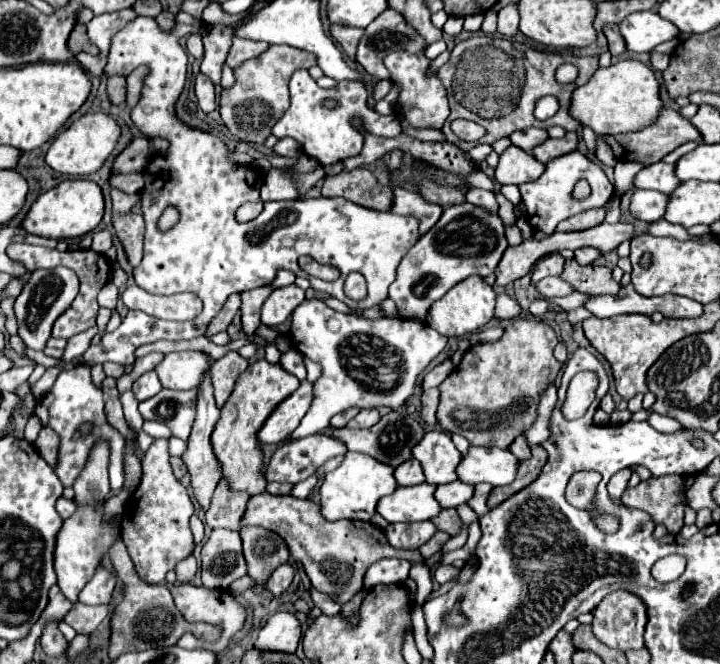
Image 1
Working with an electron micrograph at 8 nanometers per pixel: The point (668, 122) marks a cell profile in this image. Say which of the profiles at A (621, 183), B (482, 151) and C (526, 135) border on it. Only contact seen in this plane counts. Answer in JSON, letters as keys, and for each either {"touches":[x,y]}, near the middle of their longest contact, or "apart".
{"A":{"touches":[632,161]},"B":"apart","C":"apart"}

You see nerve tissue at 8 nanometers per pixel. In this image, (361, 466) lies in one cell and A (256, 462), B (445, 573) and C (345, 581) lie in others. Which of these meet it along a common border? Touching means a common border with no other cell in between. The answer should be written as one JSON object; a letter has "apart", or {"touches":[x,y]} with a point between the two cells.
{"A":"apart","B":"apart","C":{"touches":[354,519]}}

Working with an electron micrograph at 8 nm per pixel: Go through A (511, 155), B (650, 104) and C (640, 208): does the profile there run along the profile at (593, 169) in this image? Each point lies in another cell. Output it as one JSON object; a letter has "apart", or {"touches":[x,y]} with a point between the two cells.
{"A":{"touches":[536,179]},"B":"apart","C":"apart"}

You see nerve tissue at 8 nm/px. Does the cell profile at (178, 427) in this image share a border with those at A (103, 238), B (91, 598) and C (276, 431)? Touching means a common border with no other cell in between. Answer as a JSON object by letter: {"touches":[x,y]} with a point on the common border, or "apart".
{"A":"apart","B":"apart","C":"apart"}

